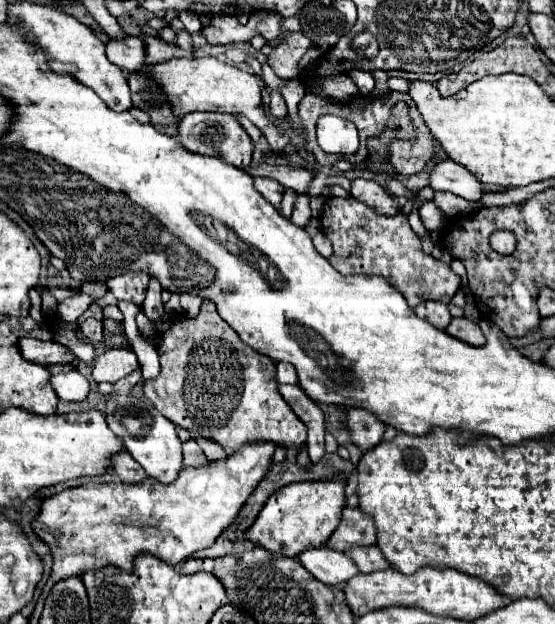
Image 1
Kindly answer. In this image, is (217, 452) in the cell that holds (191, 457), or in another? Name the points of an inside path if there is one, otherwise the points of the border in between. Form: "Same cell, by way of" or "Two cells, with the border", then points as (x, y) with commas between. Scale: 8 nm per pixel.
Two cells, with the border (193, 439), (200, 445), (200, 448), (204, 451), (204, 454), (206, 455), (206, 458), (209, 460), (209, 462)

